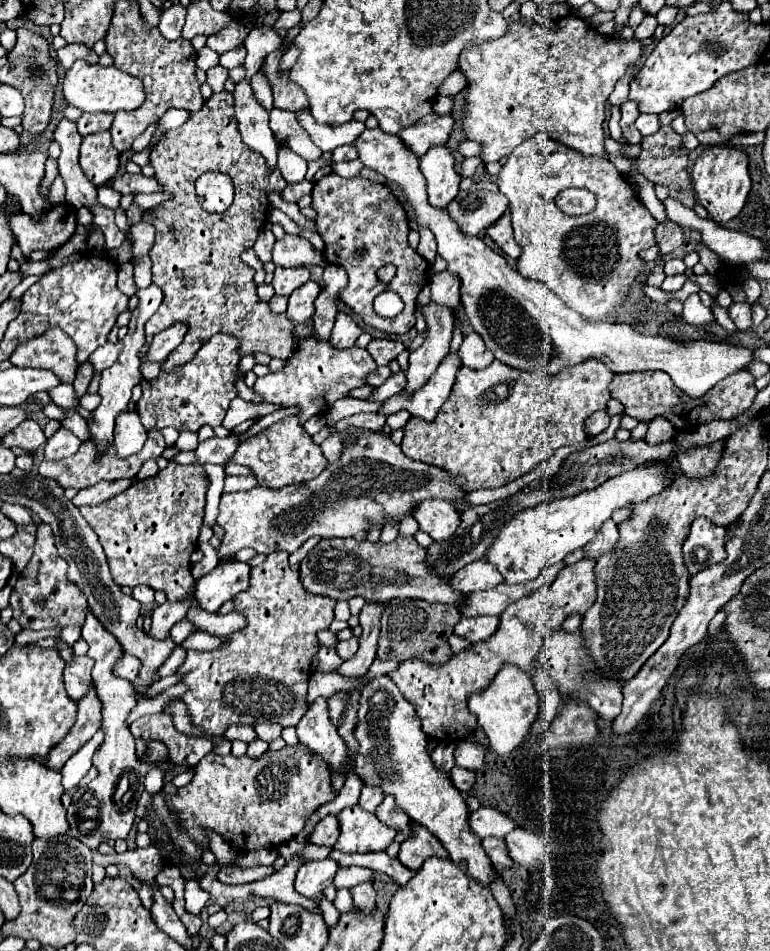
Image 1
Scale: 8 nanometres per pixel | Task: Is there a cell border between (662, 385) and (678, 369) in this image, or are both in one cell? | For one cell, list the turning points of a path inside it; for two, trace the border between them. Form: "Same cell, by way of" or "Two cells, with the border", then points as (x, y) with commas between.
Two cells, with the border (625, 373), (654, 370), (664, 371), (670, 375), (672, 382), (682, 392), (685, 392), (685, 395), (690, 396), (694, 400), (707, 395), (714, 387)

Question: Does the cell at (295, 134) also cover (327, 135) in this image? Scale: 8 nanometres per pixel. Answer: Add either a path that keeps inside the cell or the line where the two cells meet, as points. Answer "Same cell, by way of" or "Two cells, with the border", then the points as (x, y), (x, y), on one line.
Two cells, with the border (296, 113), (300, 124), (310, 135), (312, 142), (323, 153)

